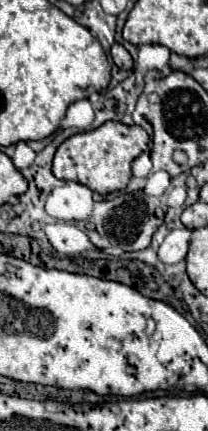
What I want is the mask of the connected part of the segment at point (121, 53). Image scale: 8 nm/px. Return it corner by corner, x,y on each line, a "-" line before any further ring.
115,43
113,47
111,47
111,57
113,57
113,61
115,61
115,65
117,67
121,67
121,69
133,69
133,59
131,59
131,55
129,55
129,51
123,47
123,45
119,45
119,43

